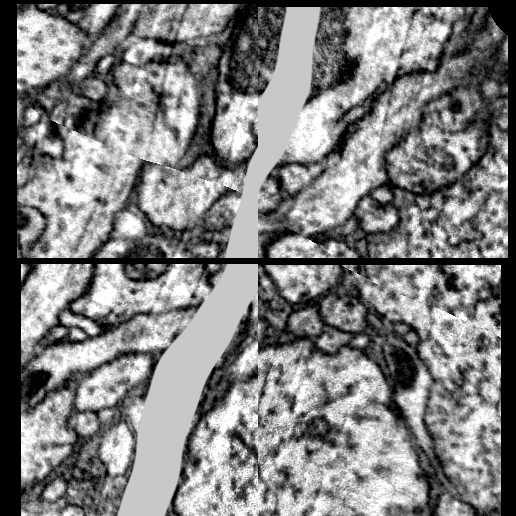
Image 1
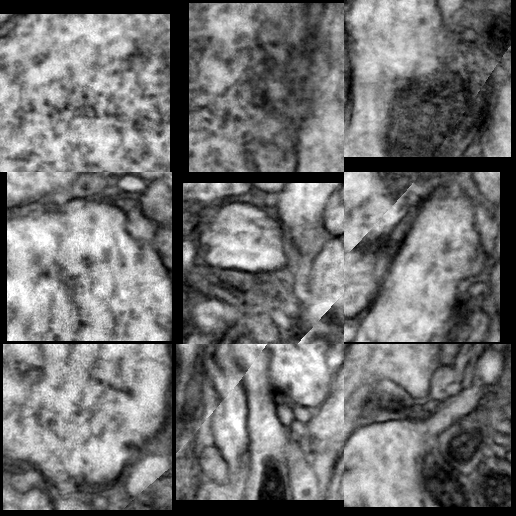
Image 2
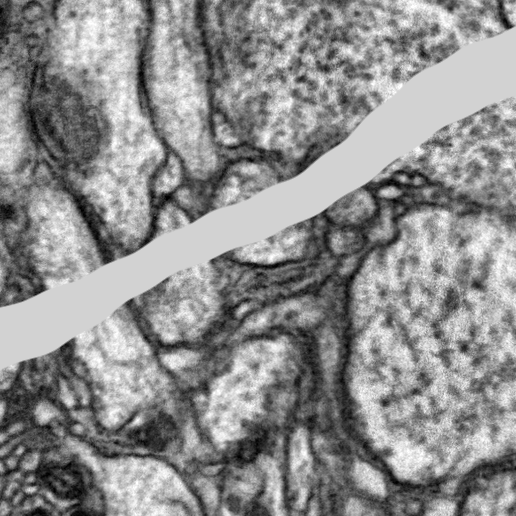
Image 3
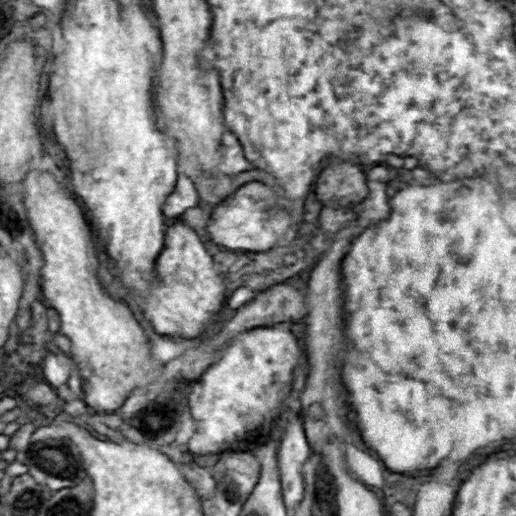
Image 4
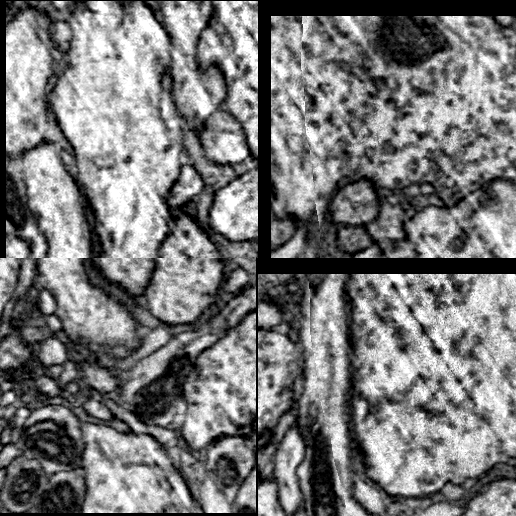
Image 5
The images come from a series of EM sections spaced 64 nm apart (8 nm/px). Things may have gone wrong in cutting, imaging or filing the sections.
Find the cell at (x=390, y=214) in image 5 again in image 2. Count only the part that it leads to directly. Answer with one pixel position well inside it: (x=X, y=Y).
(x=143, y=228)

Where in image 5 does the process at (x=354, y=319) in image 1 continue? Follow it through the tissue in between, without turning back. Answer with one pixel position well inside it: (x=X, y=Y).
(x=356, y=204)

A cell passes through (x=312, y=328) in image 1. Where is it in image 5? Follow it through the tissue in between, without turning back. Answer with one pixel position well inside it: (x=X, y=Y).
(x=350, y=239)

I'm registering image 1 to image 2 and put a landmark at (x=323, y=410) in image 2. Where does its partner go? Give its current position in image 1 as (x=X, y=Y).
(x=60, y=299)

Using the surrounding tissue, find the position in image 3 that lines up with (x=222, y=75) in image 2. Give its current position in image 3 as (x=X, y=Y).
(x=284, y=33)

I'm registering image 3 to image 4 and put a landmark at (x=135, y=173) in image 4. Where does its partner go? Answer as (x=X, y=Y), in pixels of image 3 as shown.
(x=127, y=157)

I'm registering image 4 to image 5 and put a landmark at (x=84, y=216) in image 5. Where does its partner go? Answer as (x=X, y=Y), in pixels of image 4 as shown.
(x=80, y=228)

